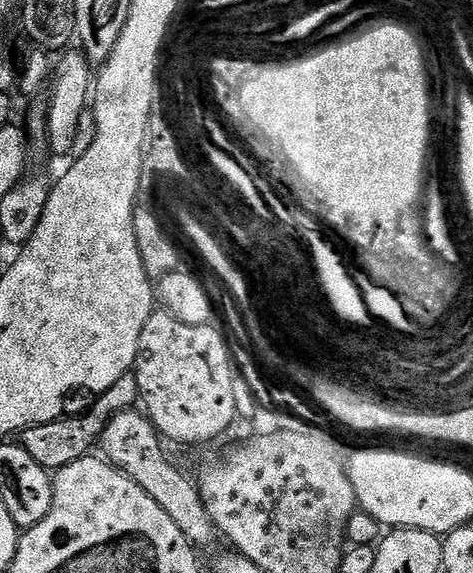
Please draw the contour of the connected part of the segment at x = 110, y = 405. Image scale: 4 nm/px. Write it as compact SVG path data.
M126 372L109 388L100 393L94 400L95 404L91 410L81 416L68 415L53 422L38 424L32 428L26 428L24 432L18 433L18 443L23 445L25 450L29 450L29 455L45 469L58 470L69 466L69 462L77 462L81 457L88 455L103 437L103 432L107 428L107 423L121 412L134 409L139 399L139 387L135 374Z

